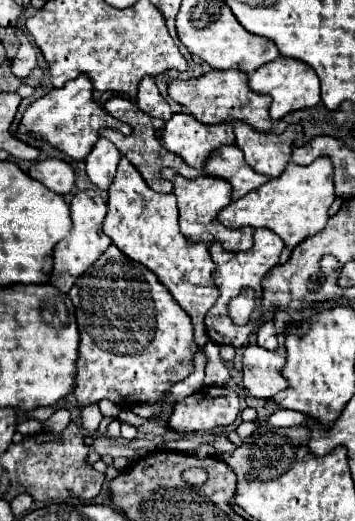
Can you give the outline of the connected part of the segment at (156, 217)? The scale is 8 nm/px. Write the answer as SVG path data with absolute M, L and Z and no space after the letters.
M122 157L116 177L108 189L108 215L104 219L104 233L112 243L130 259L146 265L160 283L172 293L172 297L184 307L194 325L194 339L198 347L204 347L210 339L206 335L204 317L216 303L218 289L214 285L214 263L210 259L206 243L190 243L178 231L178 207L172 193L156 193L142 179L138 169Z

